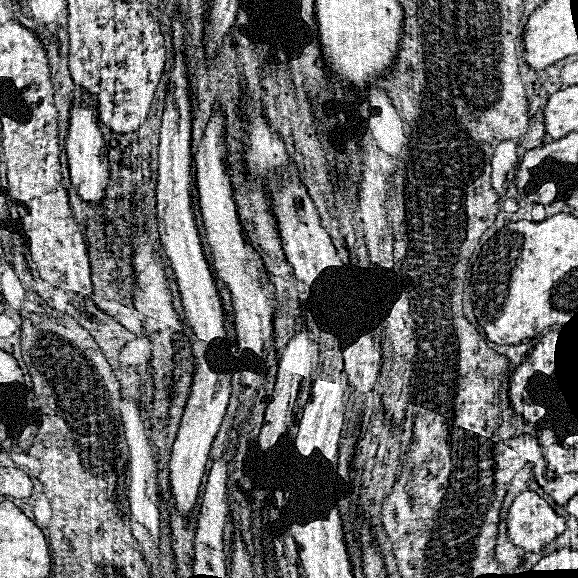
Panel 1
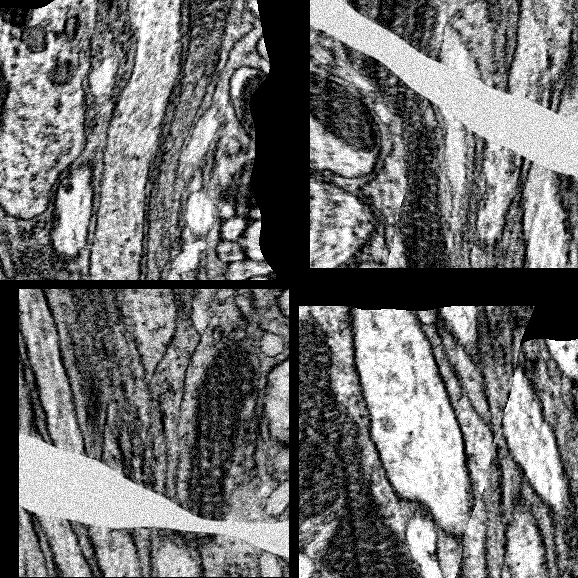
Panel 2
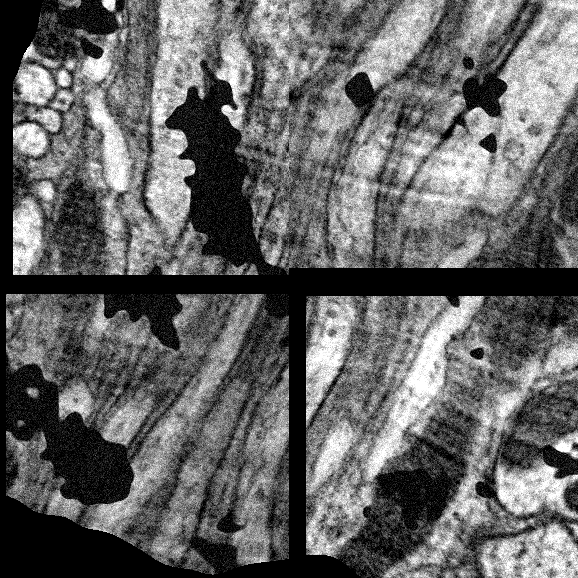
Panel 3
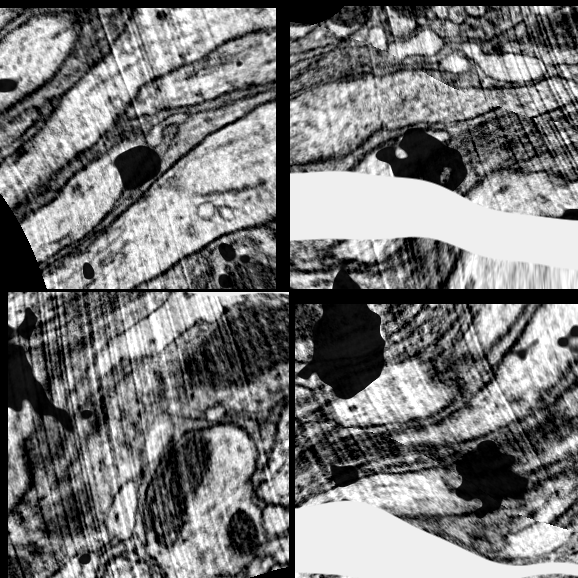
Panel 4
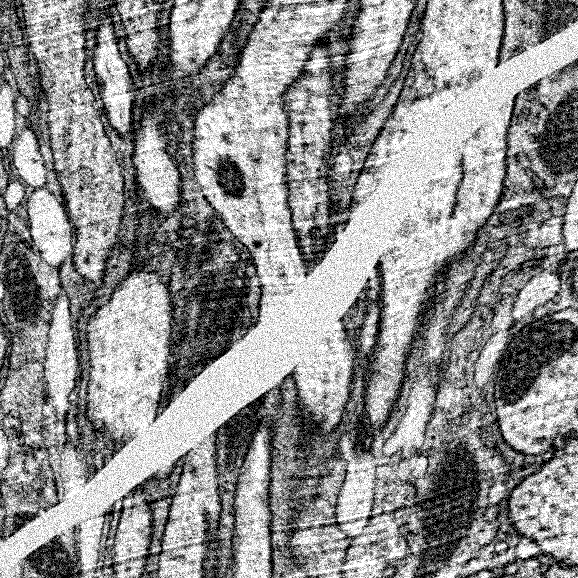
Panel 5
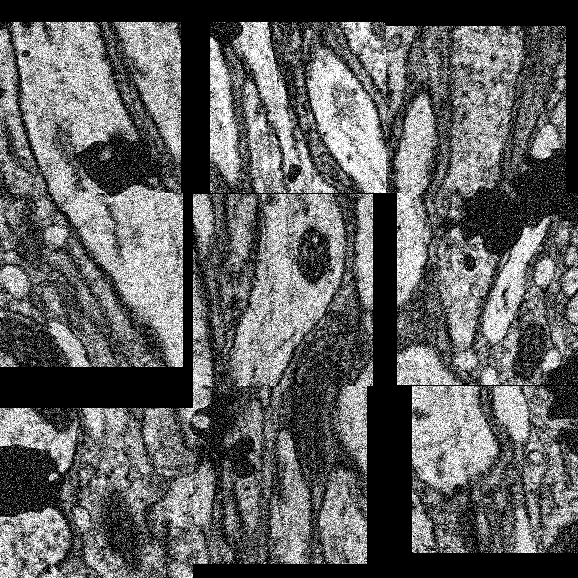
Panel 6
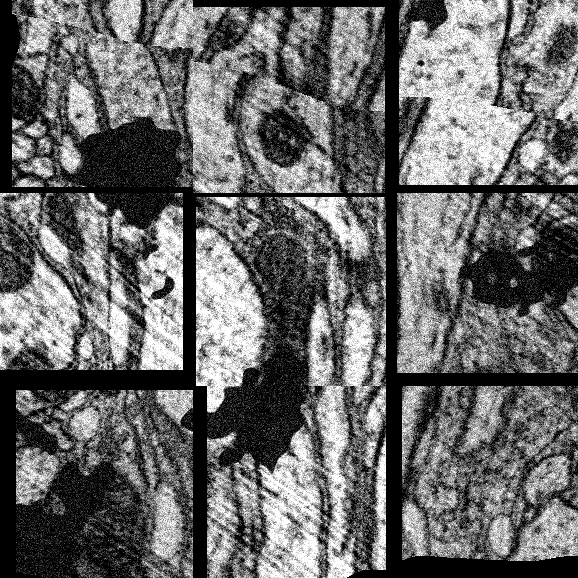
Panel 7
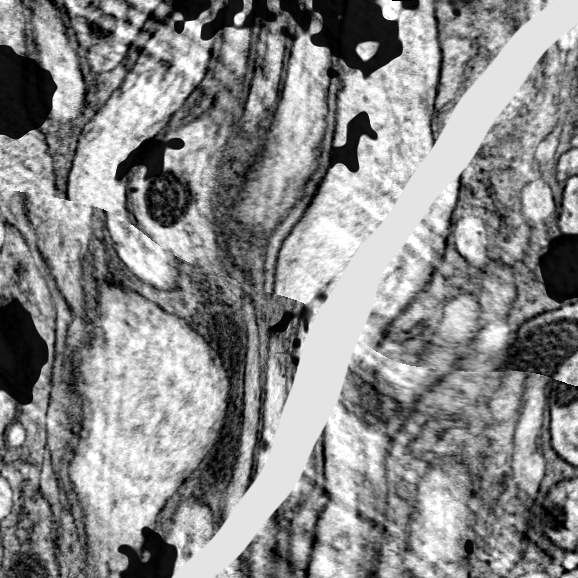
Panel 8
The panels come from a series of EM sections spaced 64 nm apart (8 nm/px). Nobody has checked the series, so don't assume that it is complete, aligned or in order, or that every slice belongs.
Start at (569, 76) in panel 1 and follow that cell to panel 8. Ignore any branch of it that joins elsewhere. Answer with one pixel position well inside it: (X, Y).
(575, 162)

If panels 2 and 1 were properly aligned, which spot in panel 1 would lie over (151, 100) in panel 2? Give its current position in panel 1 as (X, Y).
(2, 59)

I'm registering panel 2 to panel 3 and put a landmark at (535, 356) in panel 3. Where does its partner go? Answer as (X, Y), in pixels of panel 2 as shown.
(359, 63)

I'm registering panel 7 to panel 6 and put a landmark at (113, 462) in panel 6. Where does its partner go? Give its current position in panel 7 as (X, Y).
(528, 325)

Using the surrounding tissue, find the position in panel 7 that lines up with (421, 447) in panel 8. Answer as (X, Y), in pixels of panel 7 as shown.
(473, 335)

